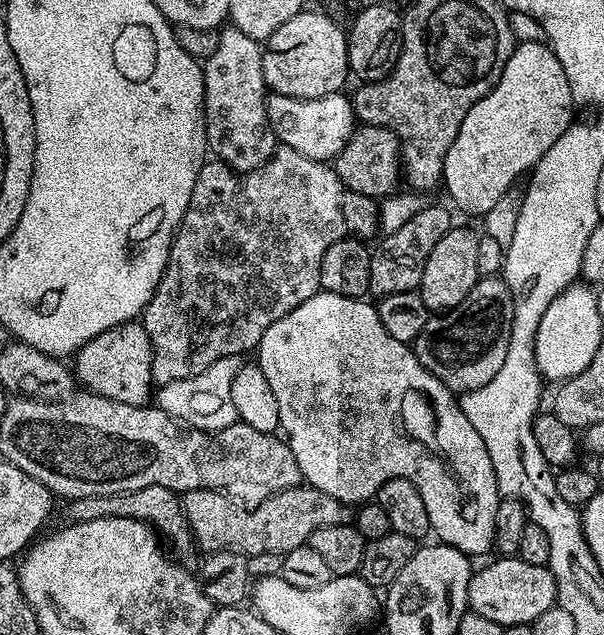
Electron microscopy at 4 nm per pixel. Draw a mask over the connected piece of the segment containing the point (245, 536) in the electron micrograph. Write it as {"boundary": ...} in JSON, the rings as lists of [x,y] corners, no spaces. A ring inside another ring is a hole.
{"boundary":[[[307,486],[287,488],[255,506],[241,506],[224,493],[213,492],[210,488],[183,493],[182,503],[196,547],[204,554],[242,552],[247,557],[258,554],[283,556],[285,552],[305,547],[314,530],[347,524],[350,520],[349,505],[338,502],[338,498],[330,498],[330,494],[322,494],[322,490]]]}

